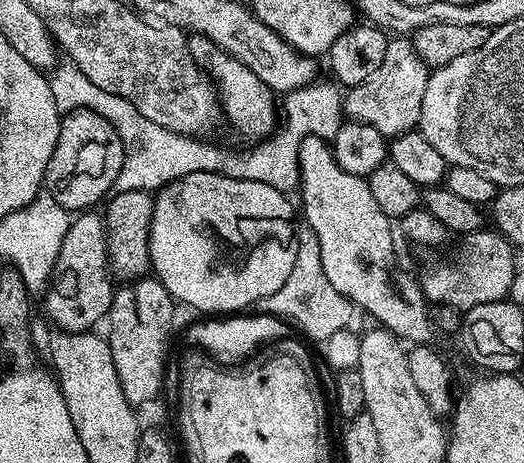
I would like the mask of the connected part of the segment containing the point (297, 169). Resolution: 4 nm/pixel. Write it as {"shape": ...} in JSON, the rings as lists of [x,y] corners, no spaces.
{"shape":[[[72,63],[58,64],[49,77],[51,95],[55,95],[55,107],[59,107],[62,115],[71,113],[74,109],[90,109],[95,111],[95,115],[103,115],[103,119],[107,119],[107,123],[117,129],[125,158],[123,167],[120,168],[123,173],[115,177],[113,193],[156,191],[170,181],[178,181],[199,171],[231,179],[267,183],[267,187],[282,191],[296,190],[301,183],[300,144],[303,139],[319,137],[332,141],[345,119],[340,88],[334,82],[331,84],[323,81],[318,80],[288,93],[289,122],[282,129],[280,126],[268,139],[254,144],[257,145],[254,149],[228,153],[221,146],[212,145],[209,141],[184,133],[172,133],[165,127],[159,127],[159,123],[151,123],[151,119],[139,115],[139,111],[135,111],[135,107],[131,107],[127,99],[111,95],[111,91],[103,91],[103,87],[95,87],[95,83],[91,83],[91,79],[87,79],[87,75],[83,75],[83,71],[79,71]]]}

